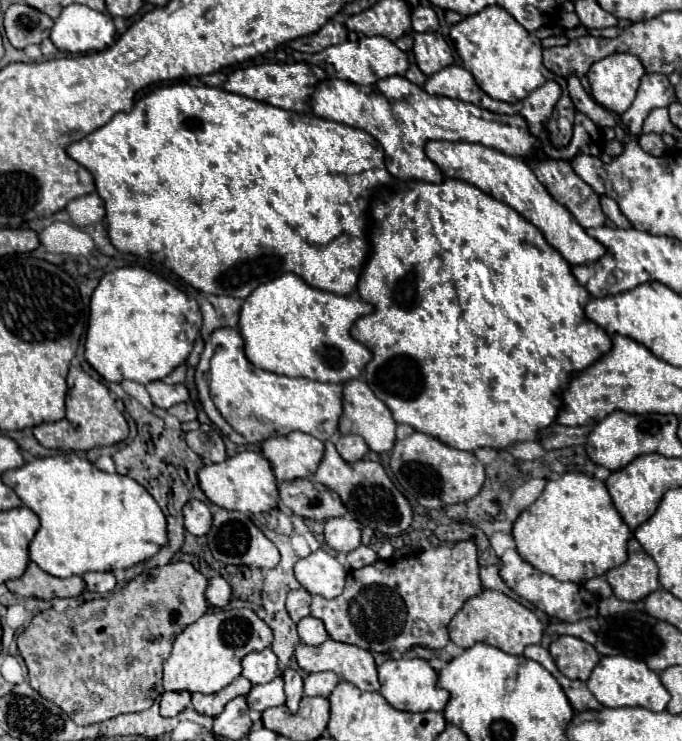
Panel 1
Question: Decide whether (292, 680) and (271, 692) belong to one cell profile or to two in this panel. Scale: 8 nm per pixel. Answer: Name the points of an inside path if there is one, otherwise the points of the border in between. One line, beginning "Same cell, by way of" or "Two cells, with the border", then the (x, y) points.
Two cells, with the border (281, 676), (284, 682), (284, 693), (286, 694), (285, 704)

